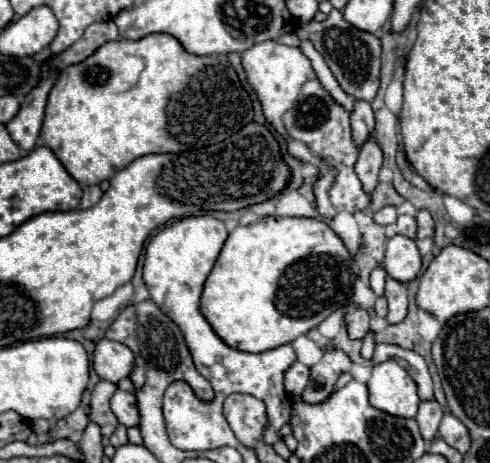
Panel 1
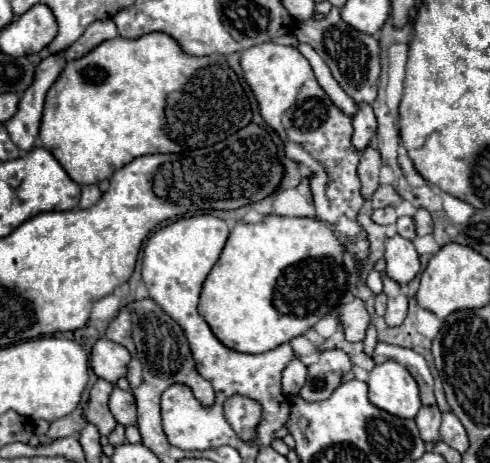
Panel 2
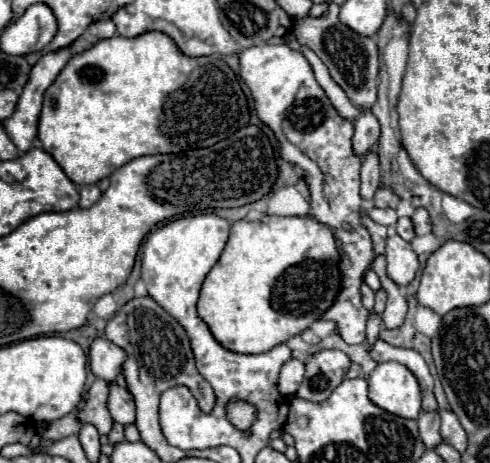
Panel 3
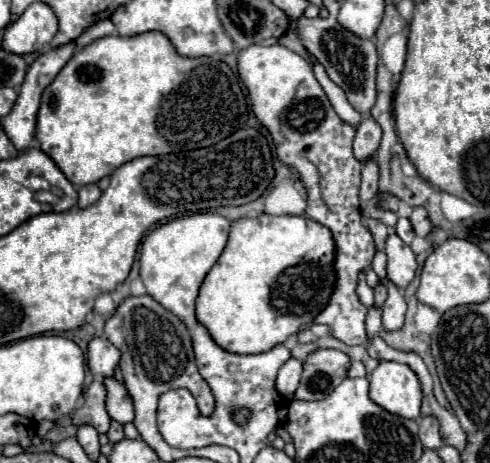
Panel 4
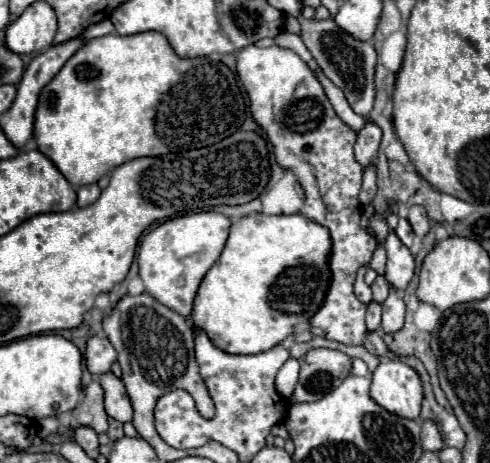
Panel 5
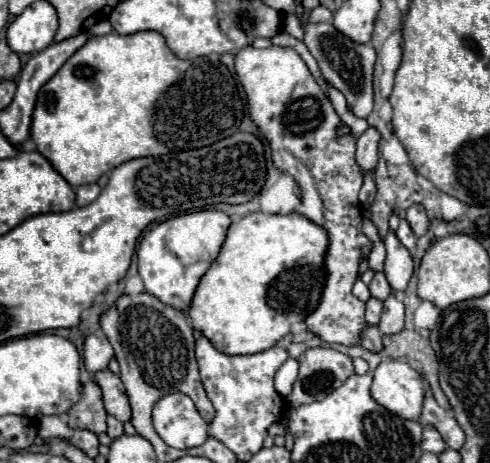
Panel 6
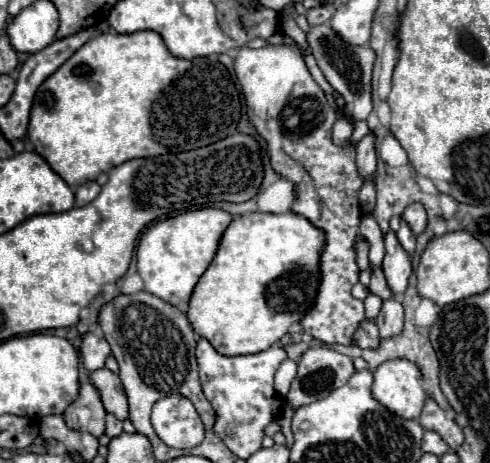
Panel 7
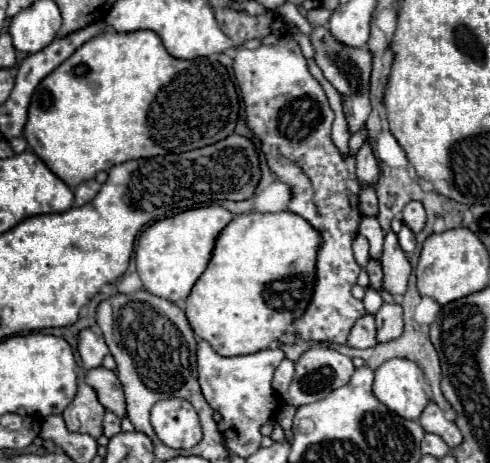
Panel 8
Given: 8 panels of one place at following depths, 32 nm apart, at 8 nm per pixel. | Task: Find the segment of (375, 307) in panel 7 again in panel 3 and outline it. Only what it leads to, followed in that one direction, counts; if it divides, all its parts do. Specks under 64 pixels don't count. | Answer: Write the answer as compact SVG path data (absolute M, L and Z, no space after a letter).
M370 314L368 328L366 328L366 344L368 344L368 348L372 348L372 344L376 342L378 332L380 332L380 320L378 320L378 314Z

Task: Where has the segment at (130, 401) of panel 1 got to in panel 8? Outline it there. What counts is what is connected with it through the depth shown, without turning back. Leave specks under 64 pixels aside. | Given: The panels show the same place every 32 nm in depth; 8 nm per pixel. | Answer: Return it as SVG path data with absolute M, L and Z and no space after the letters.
M106 368L88 370L86 382L96 390L96 394L106 410L114 412L118 418L126 416L126 400L124 400L122 384L114 372L110 372Z

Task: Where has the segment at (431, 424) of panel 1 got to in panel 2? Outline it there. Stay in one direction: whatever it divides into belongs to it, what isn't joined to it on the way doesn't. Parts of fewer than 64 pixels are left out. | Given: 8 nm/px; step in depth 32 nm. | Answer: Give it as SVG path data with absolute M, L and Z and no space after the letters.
M422 404L422 406L420 406L420 412L418 412L418 416L416 416L416 424L418 424L418 428L420 428L422 440L424 440L428 446L440 440L440 434L438 434L438 430L440 430L440 418L442 418L442 412L440 412L438 404L434 404L434 406Z

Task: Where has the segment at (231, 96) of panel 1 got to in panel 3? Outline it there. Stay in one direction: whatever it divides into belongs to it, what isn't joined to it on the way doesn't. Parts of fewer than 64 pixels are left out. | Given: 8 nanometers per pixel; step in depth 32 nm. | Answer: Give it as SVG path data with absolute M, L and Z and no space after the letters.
M146 32L140 34L136 38L124 38L124 36L114 36L108 40L100 40L98 44L94 44L90 50L76 54L74 58L68 60L68 64L64 66L64 70L58 74L58 78L54 80L54 84L46 90L44 94L44 106L42 106L42 114L40 114L40 124L38 124L38 138L42 142L42 148L52 154L52 158L62 166L62 170L66 172L66 176L78 184L96 184L102 178L108 178L116 168L124 166L126 162L138 158L138 156L146 156L146 154L170 154L170 152L184 152L184 150L194 150L194 148L206 148L212 146L224 138L228 138L228 130L230 136L244 128L250 120L250 106L248 106L248 98L240 88L238 76L232 72L232 68L224 62L224 58L212 58L212 56L204 56L204 58L190 58L184 56L174 40L170 36L166 36L164 32Z

